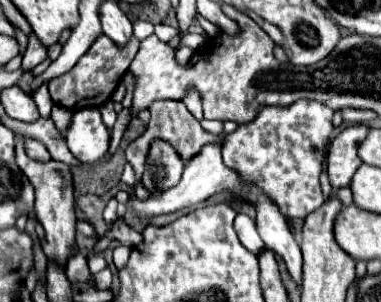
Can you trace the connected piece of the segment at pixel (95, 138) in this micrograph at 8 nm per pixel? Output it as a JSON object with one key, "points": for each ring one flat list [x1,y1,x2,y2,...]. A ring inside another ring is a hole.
{"points":[[97,108,77,110,65,138,71,154,83,164,97,164,109,156,111,132,105,128]]}

